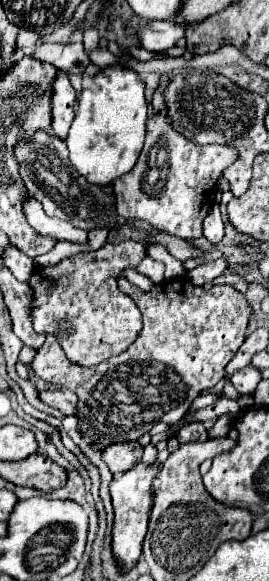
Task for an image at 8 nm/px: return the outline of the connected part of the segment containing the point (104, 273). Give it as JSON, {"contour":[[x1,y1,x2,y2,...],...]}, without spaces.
{"contour":[[122,241,122,243,106,243,98,251,74,255,62,259,54,267,38,267,32,271,28,285,32,289,32,305,30,317,36,333,54,335,64,349,70,363,92,367,114,355,126,351,142,331,142,315,136,303,118,289,117,281,126,267,136,267,146,257,146,249,138,241]]}

